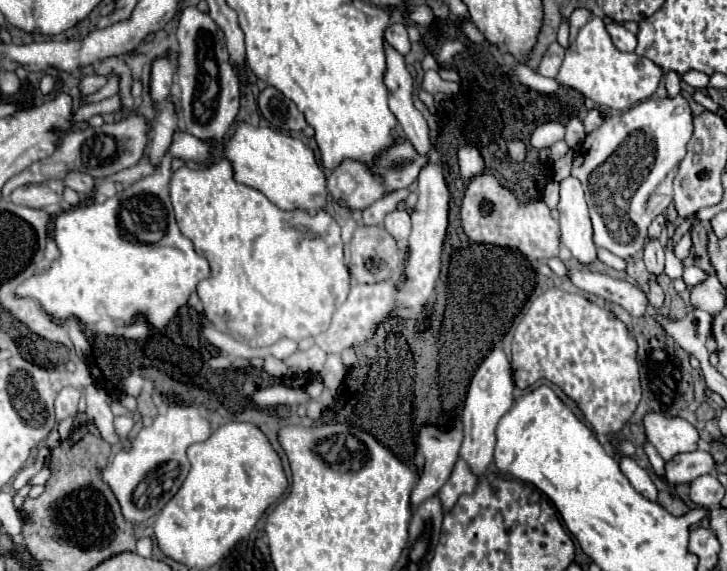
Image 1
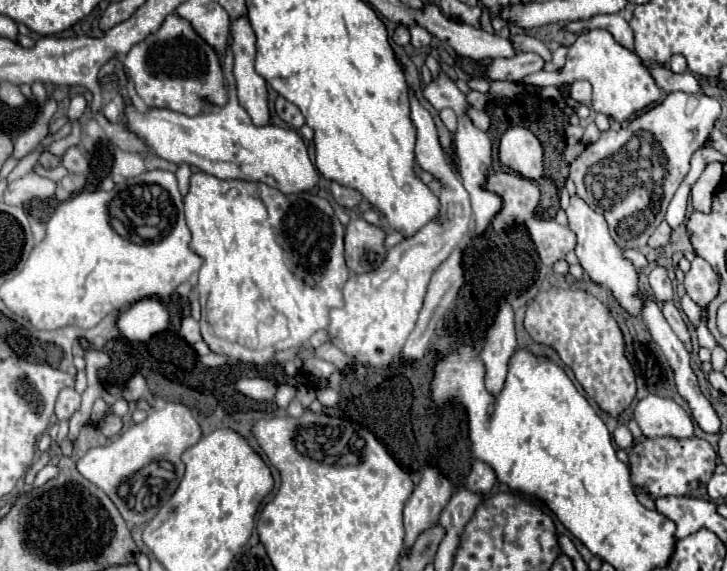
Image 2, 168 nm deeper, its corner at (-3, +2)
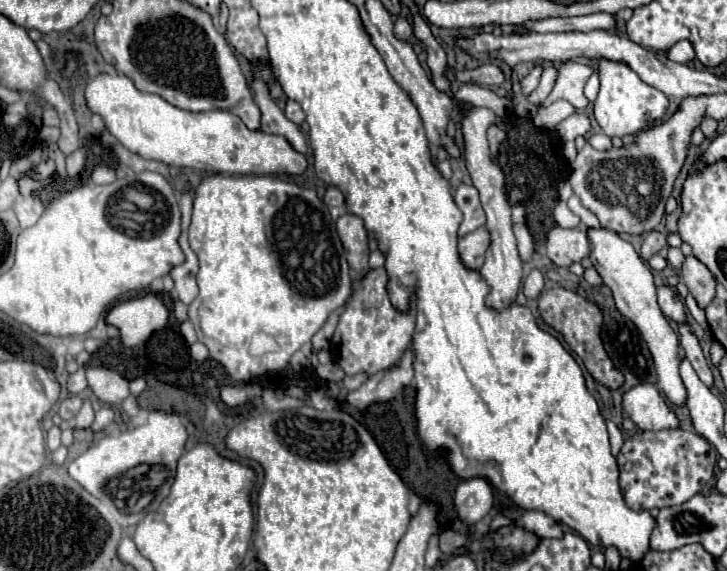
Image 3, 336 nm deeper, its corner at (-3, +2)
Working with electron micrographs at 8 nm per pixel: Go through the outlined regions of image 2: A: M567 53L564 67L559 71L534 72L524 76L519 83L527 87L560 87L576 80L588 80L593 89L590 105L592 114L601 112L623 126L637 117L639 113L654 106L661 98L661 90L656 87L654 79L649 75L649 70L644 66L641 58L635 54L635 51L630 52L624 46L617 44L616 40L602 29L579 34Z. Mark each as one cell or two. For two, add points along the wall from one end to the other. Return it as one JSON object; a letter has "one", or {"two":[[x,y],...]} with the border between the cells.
{"A":"one"}

